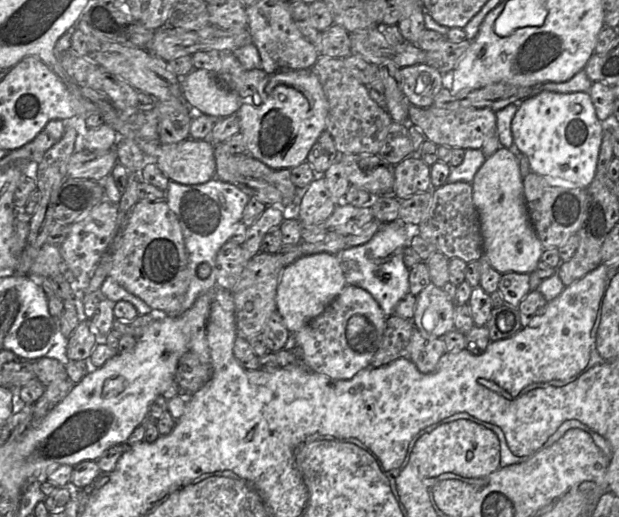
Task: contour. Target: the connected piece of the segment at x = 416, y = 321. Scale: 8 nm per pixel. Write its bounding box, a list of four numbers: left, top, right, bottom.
[413,284,455,337]

